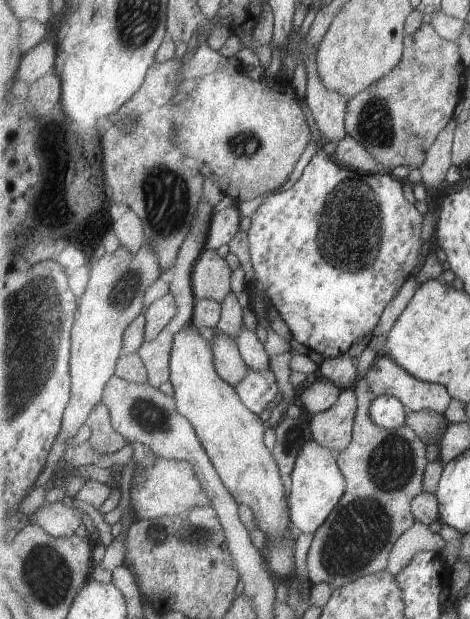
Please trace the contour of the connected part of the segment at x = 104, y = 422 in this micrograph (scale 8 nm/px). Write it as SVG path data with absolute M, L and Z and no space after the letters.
M103 402L99 403L87 419L92 428L89 444L101 455L112 455L125 448L127 439L114 427L110 408Z

